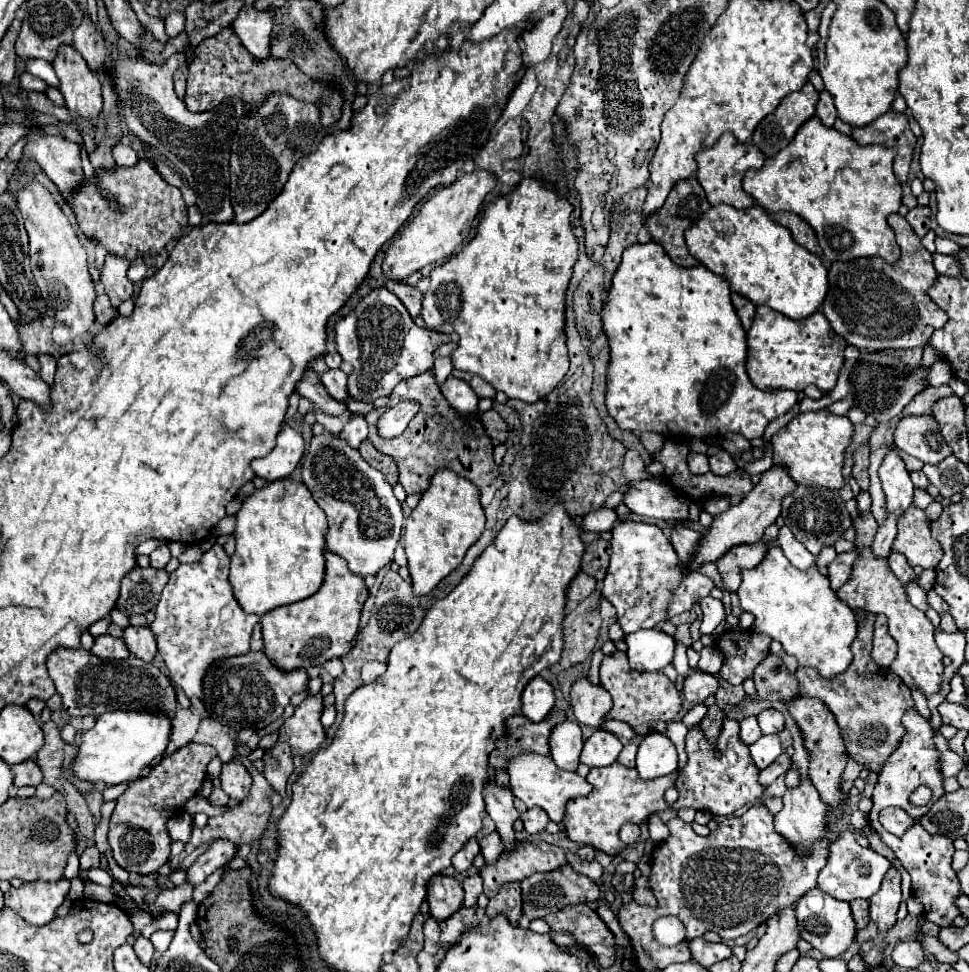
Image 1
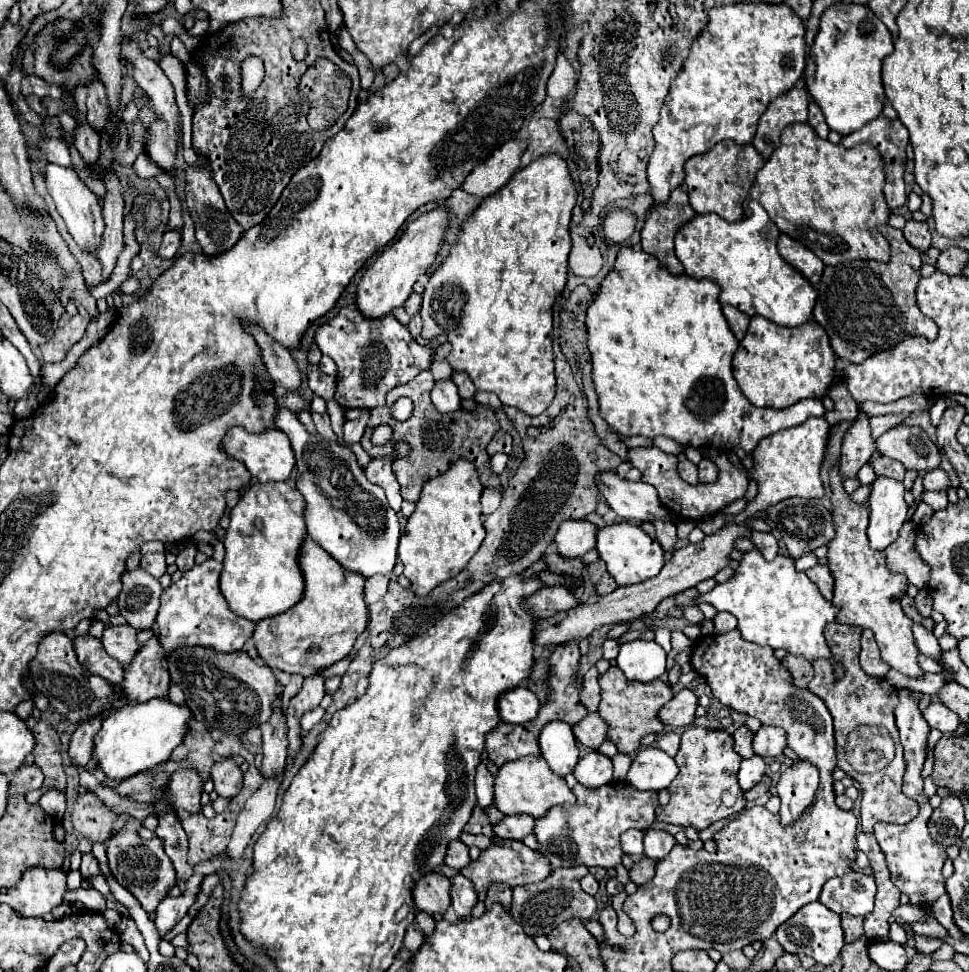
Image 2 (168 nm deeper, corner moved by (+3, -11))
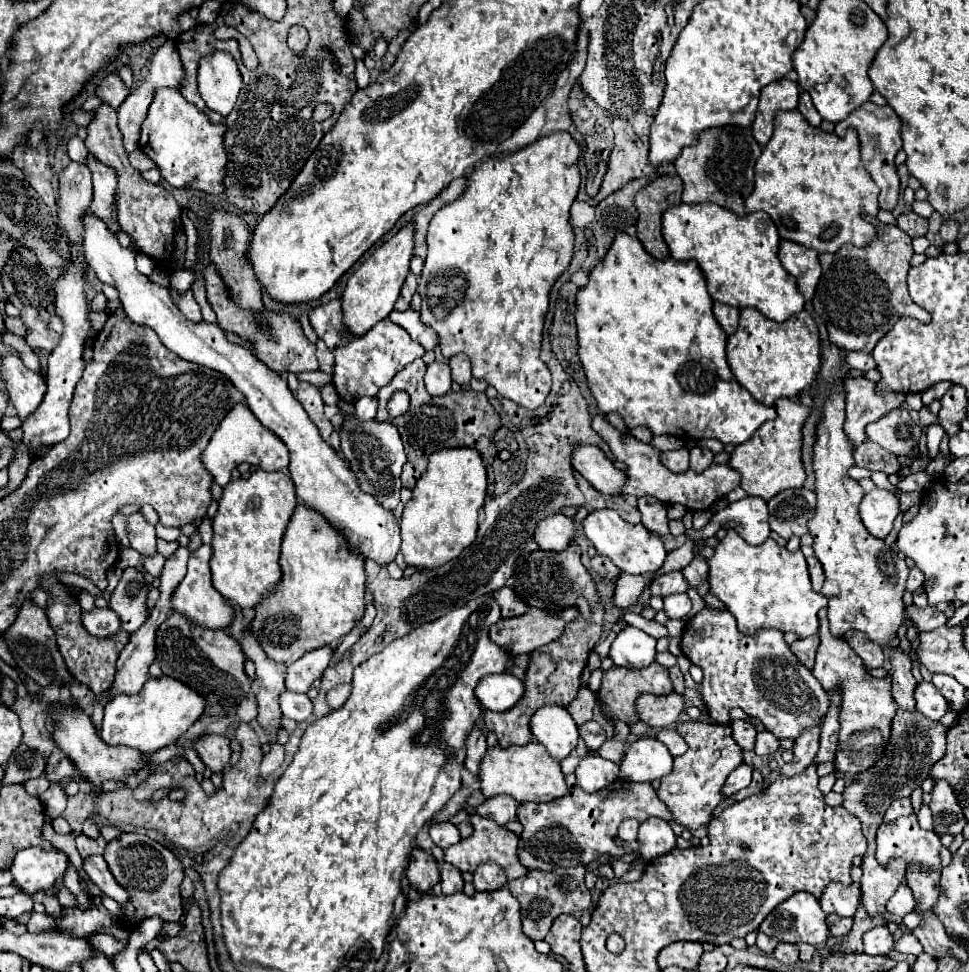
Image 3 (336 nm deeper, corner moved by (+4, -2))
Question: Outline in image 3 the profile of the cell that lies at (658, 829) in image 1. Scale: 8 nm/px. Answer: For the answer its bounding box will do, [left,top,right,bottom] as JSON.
[638,819,676,861]

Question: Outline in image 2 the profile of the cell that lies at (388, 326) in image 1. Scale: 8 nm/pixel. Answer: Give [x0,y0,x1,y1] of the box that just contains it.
[315,304,435,408]

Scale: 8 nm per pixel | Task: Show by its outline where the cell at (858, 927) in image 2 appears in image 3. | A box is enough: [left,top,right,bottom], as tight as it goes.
[828,915,852,937]

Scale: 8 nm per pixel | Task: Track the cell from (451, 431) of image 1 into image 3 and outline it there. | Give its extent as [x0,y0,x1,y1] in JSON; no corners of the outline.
[376,359,500,489]

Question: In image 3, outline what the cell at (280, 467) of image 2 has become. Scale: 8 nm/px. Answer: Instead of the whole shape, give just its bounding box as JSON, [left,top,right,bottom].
[200,403,288,487]

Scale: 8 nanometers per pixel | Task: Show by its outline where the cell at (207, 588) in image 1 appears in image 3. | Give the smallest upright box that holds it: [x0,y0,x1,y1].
[172,545,234,629]

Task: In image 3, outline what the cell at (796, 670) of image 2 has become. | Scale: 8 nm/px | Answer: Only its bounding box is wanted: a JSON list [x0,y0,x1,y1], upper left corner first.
[790,635,820,669]

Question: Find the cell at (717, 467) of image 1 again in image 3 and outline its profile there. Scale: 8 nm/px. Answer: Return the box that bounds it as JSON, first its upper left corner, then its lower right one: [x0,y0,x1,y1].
[690,447,714,471]

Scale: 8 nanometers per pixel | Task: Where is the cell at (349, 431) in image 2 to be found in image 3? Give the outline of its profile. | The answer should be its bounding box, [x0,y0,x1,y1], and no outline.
[354,397,378,421]

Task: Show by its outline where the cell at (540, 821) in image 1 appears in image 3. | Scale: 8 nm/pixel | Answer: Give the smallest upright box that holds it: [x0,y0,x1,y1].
[476,795,518,825]

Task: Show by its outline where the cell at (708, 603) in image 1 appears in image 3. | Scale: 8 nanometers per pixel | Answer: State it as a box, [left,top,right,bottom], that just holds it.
[662,593,692,619]

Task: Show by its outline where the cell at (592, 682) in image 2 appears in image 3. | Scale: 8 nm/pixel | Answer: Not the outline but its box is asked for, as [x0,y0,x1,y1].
[568,687,596,725]

